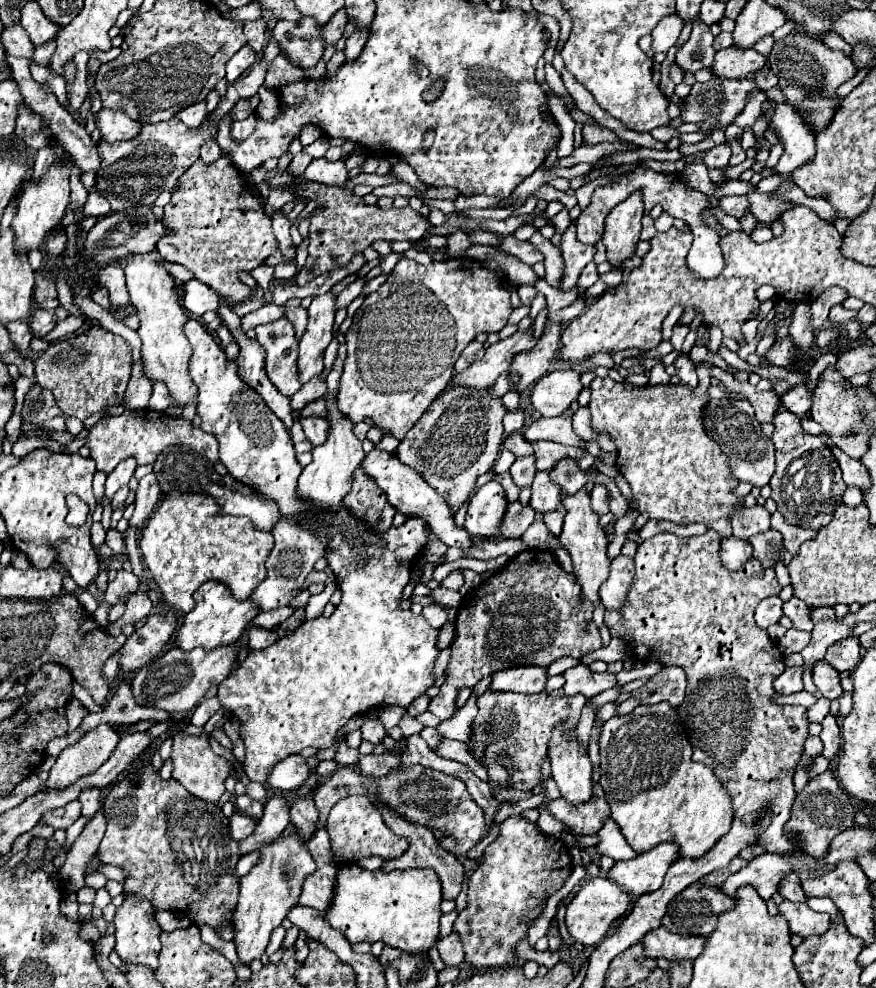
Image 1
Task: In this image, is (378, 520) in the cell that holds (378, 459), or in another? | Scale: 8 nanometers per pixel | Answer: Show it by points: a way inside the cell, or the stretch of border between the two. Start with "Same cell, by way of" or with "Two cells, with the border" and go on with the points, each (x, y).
Two cells, with the border (360, 468), (376, 482), (376, 485), (380, 486), (380, 489), (385, 493), (385, 498), (388, 498), (388, 503), (391, 503), (397, 512)

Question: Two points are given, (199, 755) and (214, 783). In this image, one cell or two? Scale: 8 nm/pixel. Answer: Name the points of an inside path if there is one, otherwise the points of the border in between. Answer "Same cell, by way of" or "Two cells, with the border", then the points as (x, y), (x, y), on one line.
Same cell, by way of (202, 771)

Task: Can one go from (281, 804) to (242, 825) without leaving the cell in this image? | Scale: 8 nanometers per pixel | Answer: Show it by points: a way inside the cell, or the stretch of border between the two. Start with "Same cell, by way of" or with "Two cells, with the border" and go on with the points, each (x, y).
Two cells, with the border (239, 842), (242, 839), (247, 839), (250, 835), (252, 835), (254, 829), (256, 828), (257, 820)

